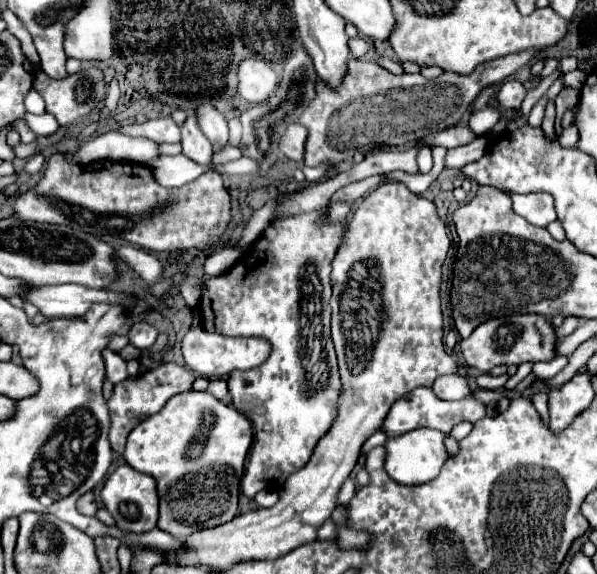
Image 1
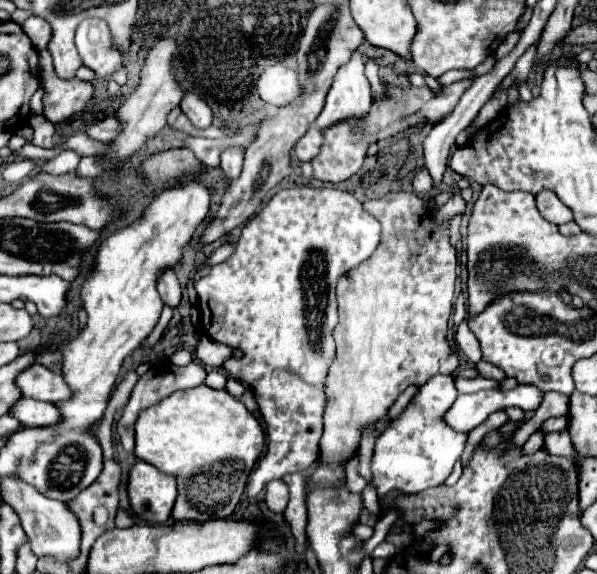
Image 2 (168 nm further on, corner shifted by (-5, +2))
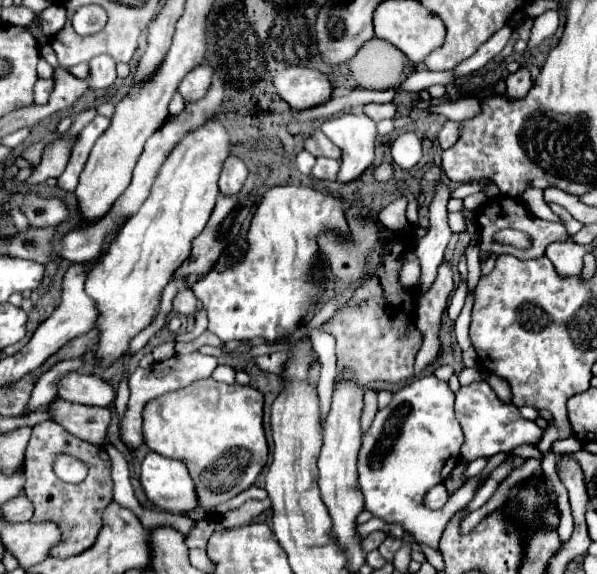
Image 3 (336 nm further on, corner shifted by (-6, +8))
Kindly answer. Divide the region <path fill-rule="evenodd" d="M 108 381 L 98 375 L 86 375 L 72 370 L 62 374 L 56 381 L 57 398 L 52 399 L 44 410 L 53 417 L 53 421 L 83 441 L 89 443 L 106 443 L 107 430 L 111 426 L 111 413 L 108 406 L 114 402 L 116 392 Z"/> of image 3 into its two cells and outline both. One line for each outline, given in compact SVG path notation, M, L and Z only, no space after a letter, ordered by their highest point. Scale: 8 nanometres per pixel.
M72 370L56 381L57 398L82 405L108 407L114 402L116 392L107 382L98 375Z
M52 399L44 409L53 421L83 441L106 443L107 430L111 426L108 407L82 405L63 399Z

